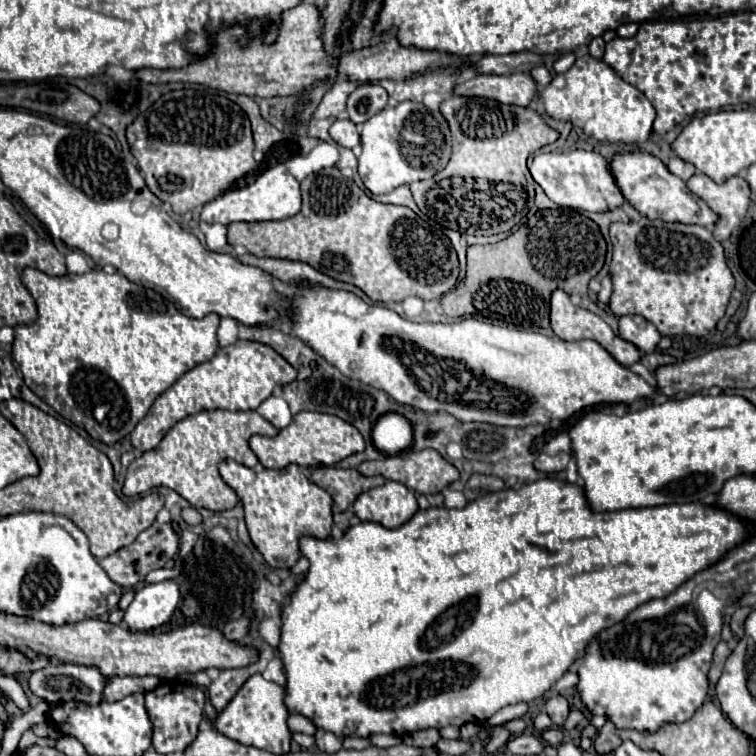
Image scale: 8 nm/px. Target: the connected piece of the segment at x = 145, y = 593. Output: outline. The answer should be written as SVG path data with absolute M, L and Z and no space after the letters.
M174 580L146 584L140 588L124 612L124 622L132 630L154 630L166 624L180 604L180 590Z

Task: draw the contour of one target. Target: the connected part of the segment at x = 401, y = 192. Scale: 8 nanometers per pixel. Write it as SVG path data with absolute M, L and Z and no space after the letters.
M402 184L400 188L396 188L396 190L390 192L390 194L372 194L372 198L378 202L388 202L388 204L404 204L404 206L412 208L418 216L429 222L431 226L434 225L434 221L421 213L420 208L416 206L408 184Z

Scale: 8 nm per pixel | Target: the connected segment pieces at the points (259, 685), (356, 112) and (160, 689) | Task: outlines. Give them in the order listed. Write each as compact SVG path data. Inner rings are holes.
M254 674L242 684L242 688L226 704L226 708L222 712L216 712L216 718L212 720L214 730L224 734L226 738L244 742L246 746L256 746L272 754L286 754L290 750L288 736L292 736L292 732L288 730L288 724L286 724L290 712L284 706L284 696L286 696L286 690L280 684L264 680L262 674Z
M360 84L348 98L348 114L354 124L362 124L386 108L388 94L380 84Z
M162 682L158 684L152 692L146 692L146 710L152 722L152 746L160 754L170 754L170 752L184 752L186 746L196 738L198 734L198 724L204 716L204 690L192 688L192 686L182 686L182 684L172 684L172 682Z

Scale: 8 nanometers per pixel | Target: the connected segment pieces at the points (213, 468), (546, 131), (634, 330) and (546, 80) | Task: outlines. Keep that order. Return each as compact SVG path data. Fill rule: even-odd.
M210 410L186 416L180 420L164 438L162 442L144 452L136 458L126 472L124 480L124 496L136 496L156 486L166 486L176 490L182 498L192 502L194 508L208 508L208 510L228 510L234 508L238 502L236 492L220 478L218 464L226 458L232 458L240 464L254 468L258 464L256 454L249 446L252 434L260 436L276 436L278 430L264 420L256 410Z
M450 96L440 104L442 116L450 124L456 154L452 154L448 166L434 176L436 182L444 178L486 178L494 182L508 182L525 187L530 178L526 158L558 138L558 132L550 128L532 108L500 104L496 100ZM504 134L504 138L502 138ZM524 182L524 184L522 184Z
M622 316L620 318L620 336L628 342L632 342L642 354L650 354L656 350L656 344L660 342L660 332L656 326L642 318L642 316Z
M545 66L533 68L530 73L532 74L536 83L541 87L546 87L552 80L552 75Z

